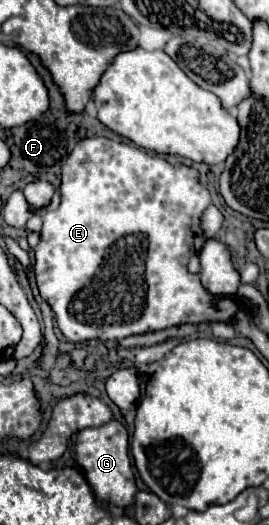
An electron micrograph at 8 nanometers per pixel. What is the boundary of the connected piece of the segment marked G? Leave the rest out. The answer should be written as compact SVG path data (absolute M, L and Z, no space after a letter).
M113 420L99 428L81 430L77 434L75 454L77 454L77 464L81 466L81 472L89 482L97 500L107 500L109 504L115 504L119 508L127 508L133 504L137 486L129 460L129 435L121 422Z

